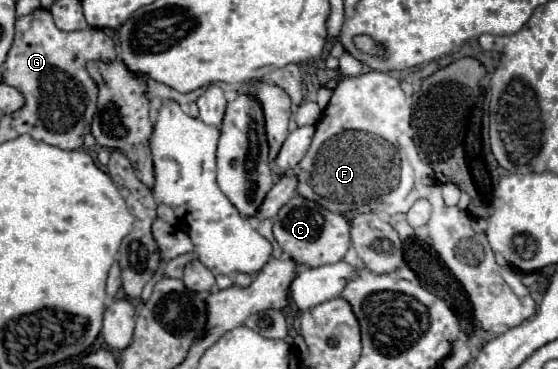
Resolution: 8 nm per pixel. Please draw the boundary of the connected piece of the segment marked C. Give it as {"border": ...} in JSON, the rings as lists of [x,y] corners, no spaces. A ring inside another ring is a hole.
{"border":[[[296,194],[288,204],[280,208],[274,222],[274,238],[296,264],[318,268],[336,264],[344,258],[346,250],[350,248],[350,224],[342,214],[330,212],[324,206]]]}

